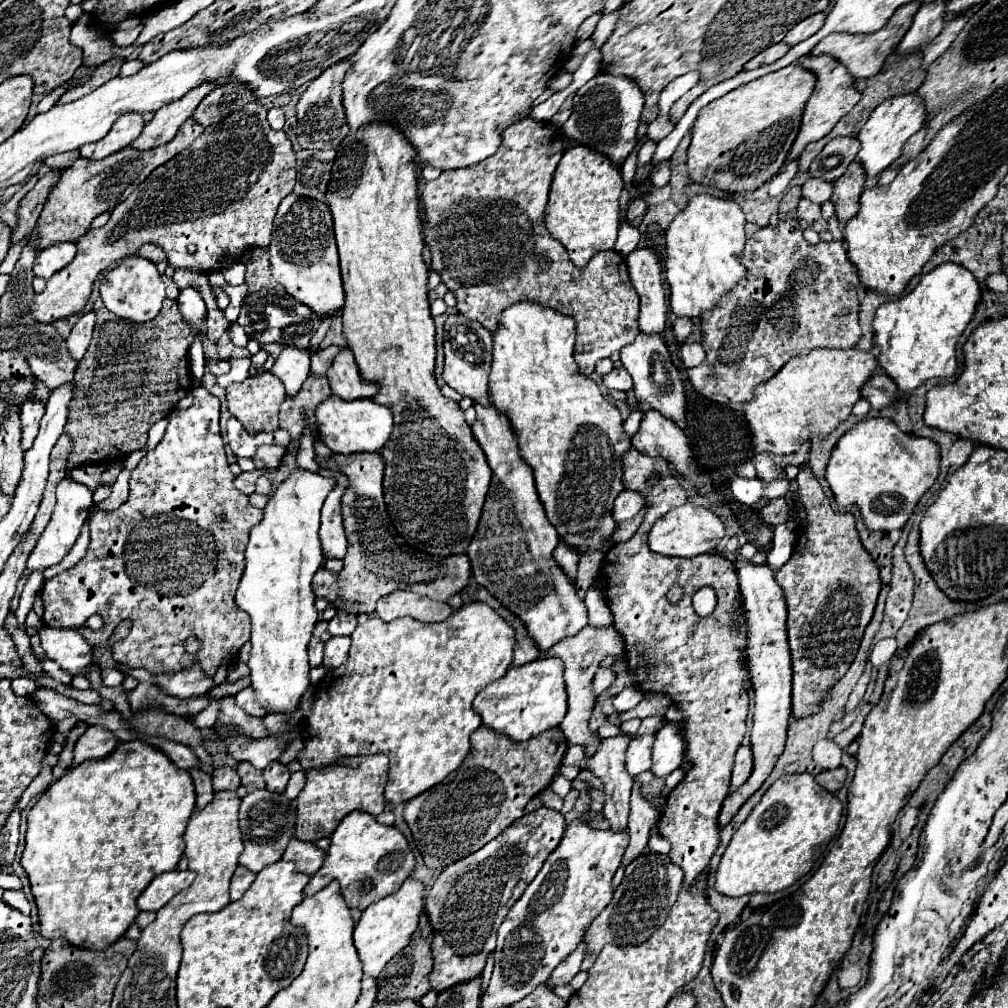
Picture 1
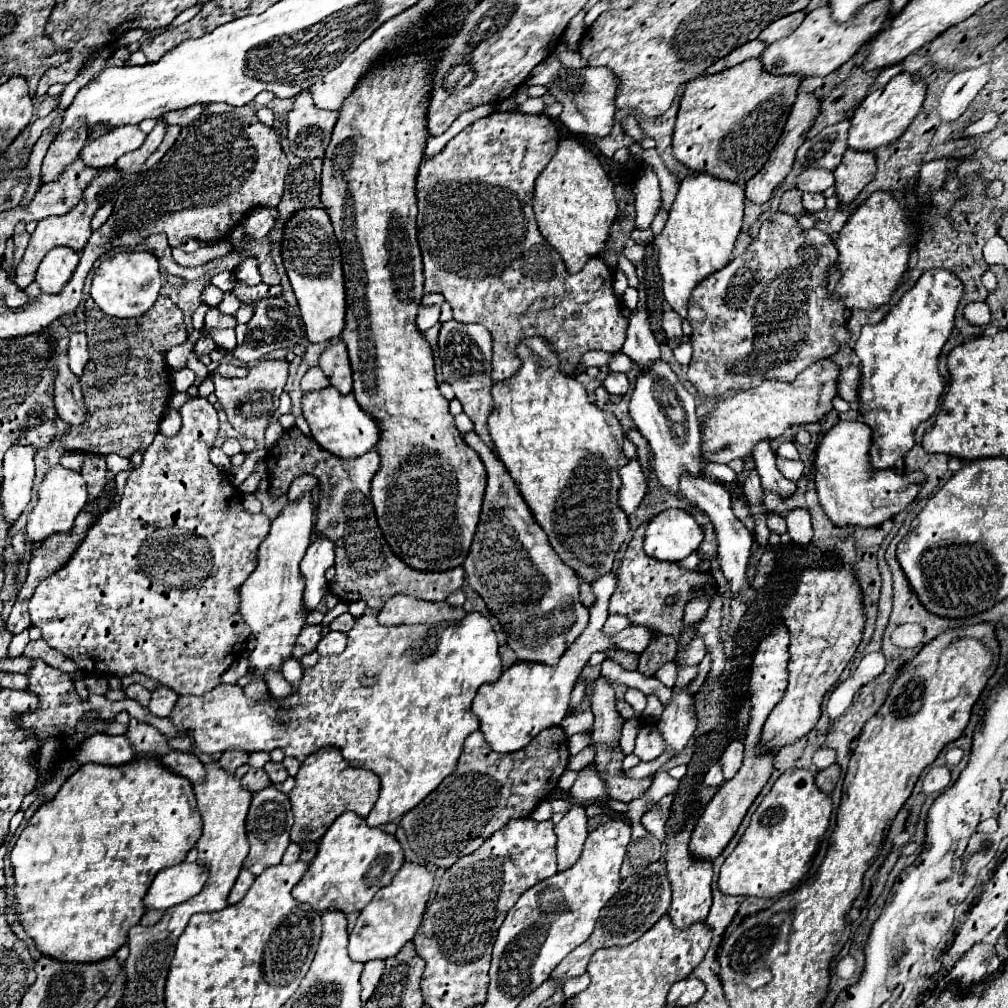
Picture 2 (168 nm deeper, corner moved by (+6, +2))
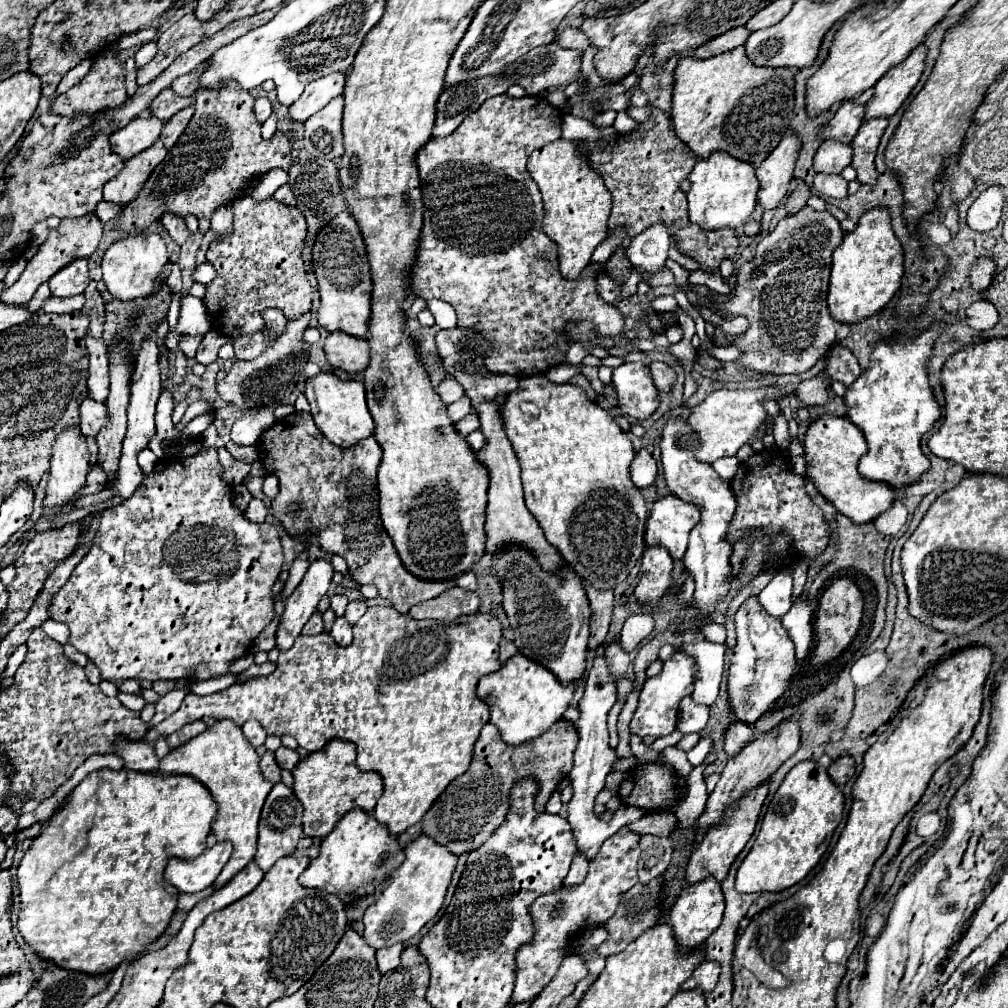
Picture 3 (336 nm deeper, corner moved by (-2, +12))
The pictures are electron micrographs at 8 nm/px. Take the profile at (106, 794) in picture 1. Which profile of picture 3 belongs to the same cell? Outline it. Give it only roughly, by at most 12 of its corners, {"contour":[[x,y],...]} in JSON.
{"contour":[[98,770],[18,866],[22,938],[106,974],[168,928],[190,776]]}

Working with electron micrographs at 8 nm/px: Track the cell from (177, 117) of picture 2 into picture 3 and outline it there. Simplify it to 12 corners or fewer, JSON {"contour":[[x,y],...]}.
{"contour":[[162,90],[150,104],[156,118],[166,122],[194,98]]}

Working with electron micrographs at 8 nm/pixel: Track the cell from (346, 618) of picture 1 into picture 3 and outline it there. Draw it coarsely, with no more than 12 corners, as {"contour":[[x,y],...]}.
{"contour":[[350,600],[344,618],[356,624],[368,610],[364,600]]}

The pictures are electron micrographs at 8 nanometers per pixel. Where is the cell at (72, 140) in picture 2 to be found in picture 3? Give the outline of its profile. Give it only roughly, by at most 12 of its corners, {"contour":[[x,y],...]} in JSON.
{"contour":[[116,52],[94,58],[88,76],[52,110],[76,116],[126,102],[126,68]]}

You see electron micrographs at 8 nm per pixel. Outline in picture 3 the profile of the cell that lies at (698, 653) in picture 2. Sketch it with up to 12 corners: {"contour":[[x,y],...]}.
{"contour":[[709,622],[703,628],[704,638],[712,643],[724,644],[726,628]]}

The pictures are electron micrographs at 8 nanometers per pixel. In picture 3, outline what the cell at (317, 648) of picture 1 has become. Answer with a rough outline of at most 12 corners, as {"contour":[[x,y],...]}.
{"contour":[[322,614],[306,622],[302,634],[320,634],[324,630]]}

